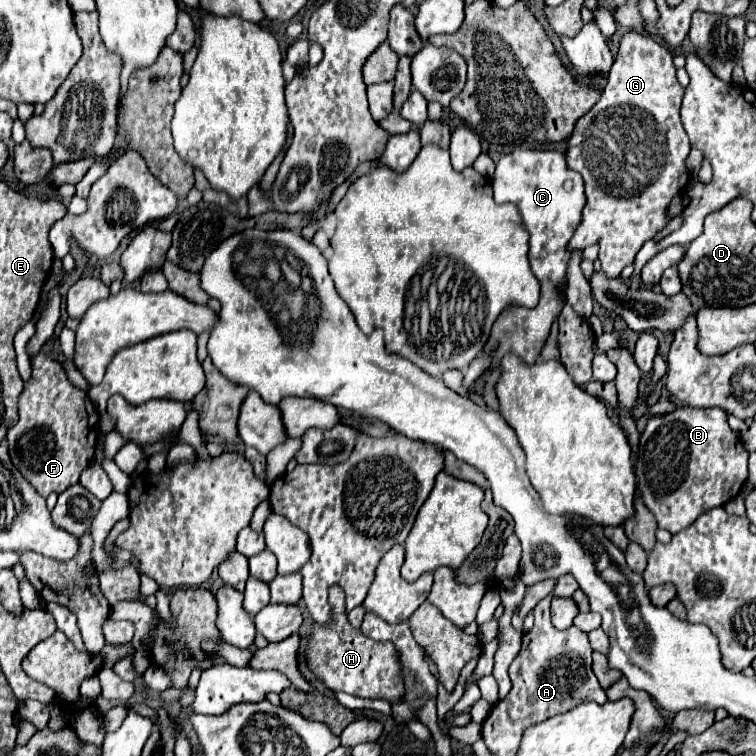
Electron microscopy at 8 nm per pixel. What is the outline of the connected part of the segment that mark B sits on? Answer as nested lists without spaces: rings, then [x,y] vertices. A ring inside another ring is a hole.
[[[678,408],[666,416],[648,418],[646,430],[640,438],[640,450],[636,458],[636,478],[638,490],[648,506],[648,510],[656,516],[658,526],[668,530],[670,534],[688,528],[702,512],[724,506],[728,500],[736,498],[746,480],[748,480],[748,452],[742,446],[742,440],[736,432],[730,430],[726,422],[726,412],[720,408]]]

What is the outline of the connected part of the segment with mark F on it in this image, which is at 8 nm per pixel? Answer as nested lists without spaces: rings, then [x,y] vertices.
[[[42,350],[32,358],[32,376],[24,382],[18,400],[20,420],[8,430],[10,458],[22,476],[42,494],[64,492],[76,484],[80,472],[94,460],[94,446],[98,438],[98,412],[88,394],[72,386],[60,362],[54,362]]]

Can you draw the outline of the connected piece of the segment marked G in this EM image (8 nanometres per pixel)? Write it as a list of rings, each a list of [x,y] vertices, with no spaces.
[[[628,32],[620,42],[618,56],[615,56],[608,74],[608,84],[600,100],[586,116],[582,116],[582,120],[576,122],[574,132],[568,138],[568,166],[580,172],[586,184],[586,206],[582,212],[582,222],[570,238],[568,250],[580,250],[584,246],[598,244],[598,258],[606,276],[618,278],[620,272],[634,262],[636,250],[640,250],[646,240],[652,240],[656,232],[668,224],[666,206],[670,200],[690,184],[690,172],[686,168],[690,142],[684,126],[680,124],[682,96],[684,88],[676,80],[676,68],[672,64],[670,50],[648,34]]]

